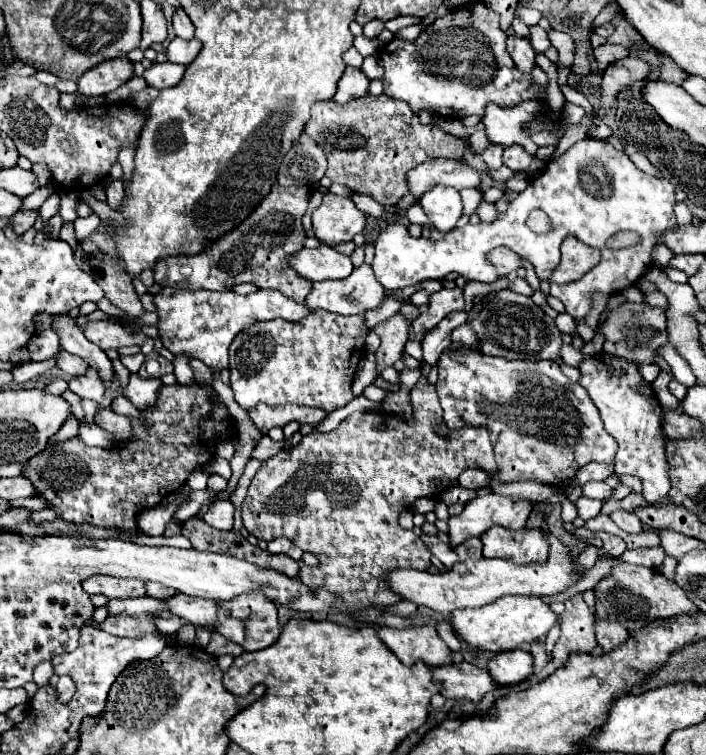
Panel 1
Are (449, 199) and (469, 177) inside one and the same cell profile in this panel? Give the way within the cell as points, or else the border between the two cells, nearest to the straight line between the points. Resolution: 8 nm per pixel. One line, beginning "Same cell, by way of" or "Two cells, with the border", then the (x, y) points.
Two cells, with the border (418, 200), (427, 190), (430, 190), (430, 187), (436, 185), (452, 186), (460, 191)

